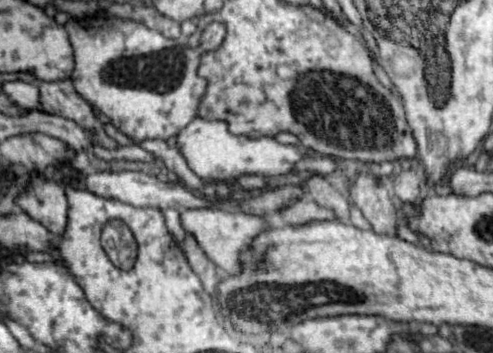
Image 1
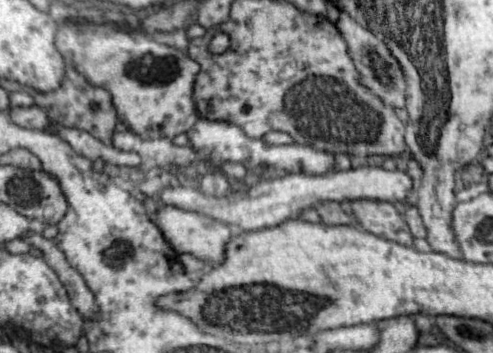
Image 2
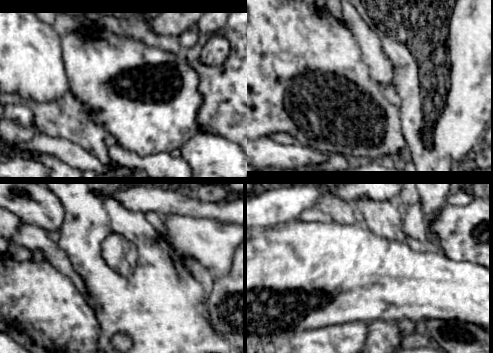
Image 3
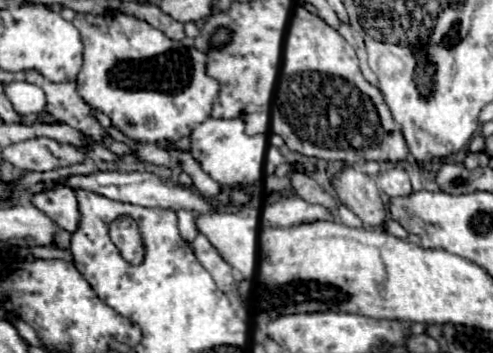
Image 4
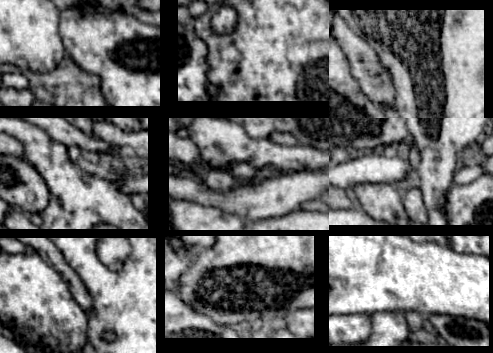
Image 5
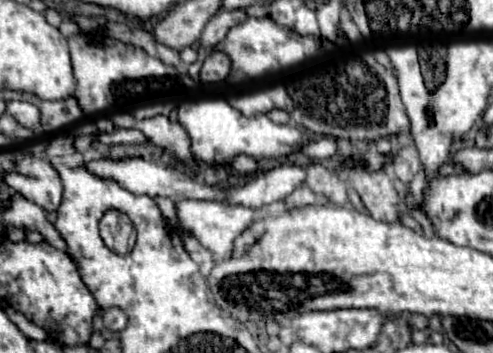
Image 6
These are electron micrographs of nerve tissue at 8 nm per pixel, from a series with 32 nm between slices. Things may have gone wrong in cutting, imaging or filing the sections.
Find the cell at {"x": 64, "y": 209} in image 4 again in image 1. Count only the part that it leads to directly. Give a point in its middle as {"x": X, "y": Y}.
{"x": 47, "y": 203}

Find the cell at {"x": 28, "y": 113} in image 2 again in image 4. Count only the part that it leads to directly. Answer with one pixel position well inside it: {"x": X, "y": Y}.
{"x": 5, "y": 109}

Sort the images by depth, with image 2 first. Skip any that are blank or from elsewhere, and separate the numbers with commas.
2, 5, 3, 6, 1, 4

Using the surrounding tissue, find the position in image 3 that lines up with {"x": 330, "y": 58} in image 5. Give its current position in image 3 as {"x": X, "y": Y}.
{"x": 338, "y": 45}

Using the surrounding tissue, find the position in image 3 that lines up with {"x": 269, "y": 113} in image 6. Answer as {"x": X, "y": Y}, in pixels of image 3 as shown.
{"x": 274, "y": 134}

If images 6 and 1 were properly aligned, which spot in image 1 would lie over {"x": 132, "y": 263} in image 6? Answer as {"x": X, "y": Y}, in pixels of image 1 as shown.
{"x": 135, "y": 279}

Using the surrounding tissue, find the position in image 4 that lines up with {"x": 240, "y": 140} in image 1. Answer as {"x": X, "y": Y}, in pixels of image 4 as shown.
{"x": 255, "y": 142}

